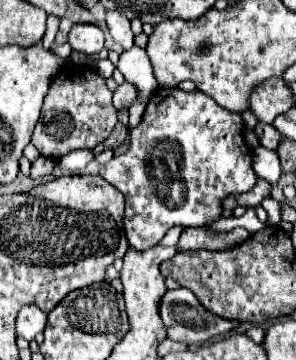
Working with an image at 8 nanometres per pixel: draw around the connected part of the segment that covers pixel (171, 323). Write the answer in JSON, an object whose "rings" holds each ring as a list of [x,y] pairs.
{"rings":[[[188,288],[168,290],[162,296],[158,310],[166,326],[166,336],[186,344],[204,342],[238,326],[238,322],[226,322],[204,310],[204,306]]]}

